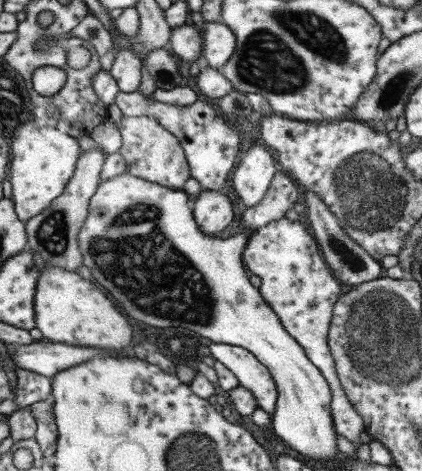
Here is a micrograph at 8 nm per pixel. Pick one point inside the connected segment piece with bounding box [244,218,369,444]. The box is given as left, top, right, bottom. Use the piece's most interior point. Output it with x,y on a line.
296,283

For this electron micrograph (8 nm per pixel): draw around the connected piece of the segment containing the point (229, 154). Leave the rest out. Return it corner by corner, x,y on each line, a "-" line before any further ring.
141,90
130,93
121,91
117,95
116,103
125,117
147,115
157,118
181,141
192,177
199,180
204,190
223,190
231,172
236,170
235,158
241,152
241,134
235,130
235,126
231,128
229,122
223,115
219,116
215,108
211,108
205,101
197,101
189,106
167,104
149,98

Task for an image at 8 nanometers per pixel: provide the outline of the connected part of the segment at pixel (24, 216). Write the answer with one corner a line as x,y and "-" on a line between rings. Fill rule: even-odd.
29,121
29,124
17,130
10,143
13,147
12,171
9,175
12,198
17,215
22,222
27,223
43,214
57,198
63,196
69,180
76,174
76,166
83,151
77,139
45,122

